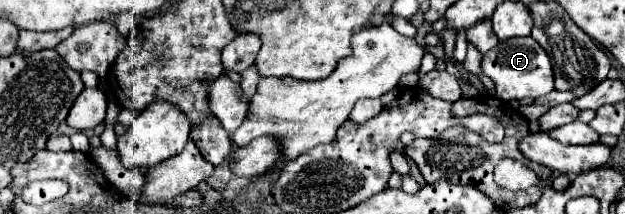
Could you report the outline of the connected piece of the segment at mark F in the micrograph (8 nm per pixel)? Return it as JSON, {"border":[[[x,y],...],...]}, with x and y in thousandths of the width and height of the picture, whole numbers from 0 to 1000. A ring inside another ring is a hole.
{"border":[[[851,168],[842,178],[816,178],[797,196],[794,224],[781,234],[771,262],[771,336],[790,383],[794,449],[806,477],[816,467],[835,467],[835,458],[864,458],[886,421],[886,355],[883,355],[883,299],[877,252],[861,215],[861,196]]]}

